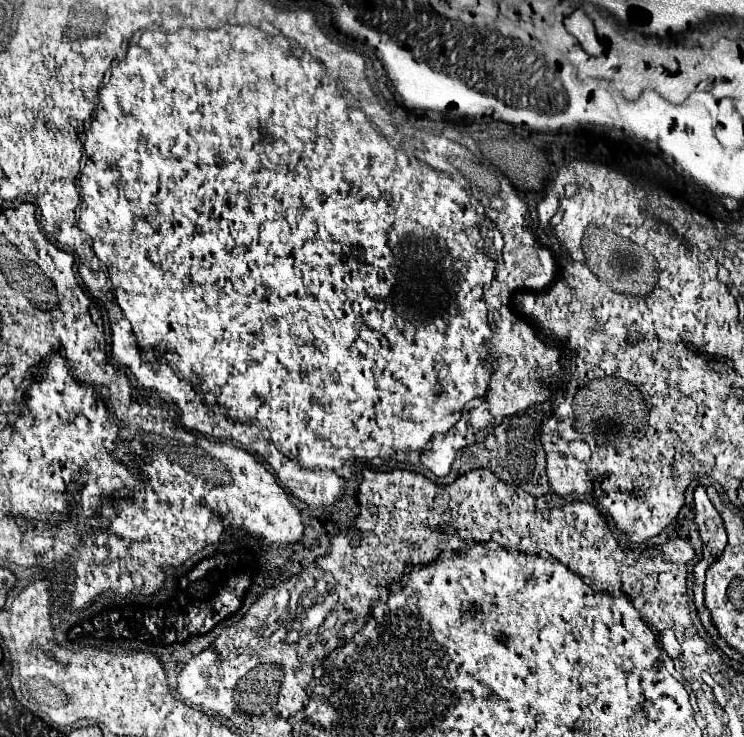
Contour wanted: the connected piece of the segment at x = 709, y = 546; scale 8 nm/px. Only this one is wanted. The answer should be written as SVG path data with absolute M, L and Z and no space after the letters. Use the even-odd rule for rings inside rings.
M703 485L695 489L695 523L699 527L703 539L703 555L705 557L719 557L723 547L727 547L727 533L723 527L723 519L719 511L713 507L707 491Z

